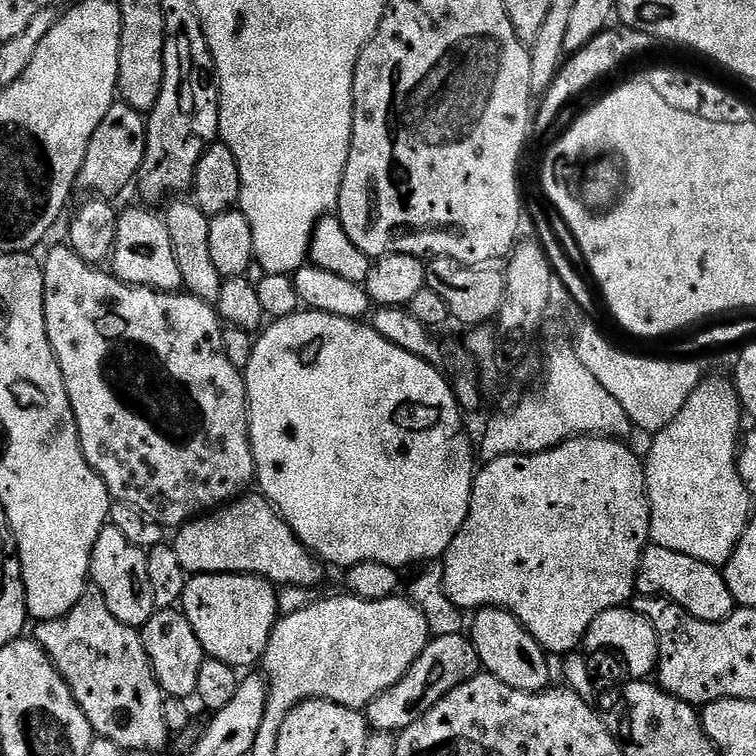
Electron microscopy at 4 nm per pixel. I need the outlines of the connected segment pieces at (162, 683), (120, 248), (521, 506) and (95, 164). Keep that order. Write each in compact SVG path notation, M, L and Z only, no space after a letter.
M179 607L157 608L139 633L142 646L146 646L154 678L165 697L191 701L198 690L198 674L202 671L202 662L206 657L202 642L198 642L198 634L194 634L194 626L190 626L183 611Z
M128 208L118 215L118 234L110 257L110 271L123 284L137 284L143 288L157 288L159 292L179 292L184 287L182 273L178 270L178 261L174 259L174 246L170 246L170 230L163 219L144 208Z
M575 436L572 440L563 440L557 448L551 448L529 456L499 456L483 465L484 469L475 473L472 482L470 510L462 530L454 534L454 542L444 551L444 588L445 594L456 608L461 610L479 610L481 608L503 608L534 637L545 653L560 652L567 654L581 647L584 632L596 615L611 608L627 605L633 599L636 589L636 572L639 570L640 556L650 543L650 510L648 509L648 491L644 488L644 466L641 457L636 457L630 449L616 438L606 436Z
M123 102L112 104L98 130L94 130L94 138L90 138L86 162L82 162L79 187L100 198L116 198L131 180L133 183L139 177L142 158L146 154L147 133L148 126L141 112Z

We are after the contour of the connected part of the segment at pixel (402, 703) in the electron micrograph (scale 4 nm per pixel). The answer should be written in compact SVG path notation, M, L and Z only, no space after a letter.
M467 635L429 639L427 646L418 654L414 666L390 690L378 694L368 703L366 719L375 731L399 734L404 732L418 718L422 718L443 696L450 694L459 684L464 684L481 671L480 659L476 647Z

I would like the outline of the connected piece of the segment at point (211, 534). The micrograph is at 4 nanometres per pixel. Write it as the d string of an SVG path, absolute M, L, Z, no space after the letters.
M241 495L207 514L197 516L175 533L177 536L176 540L174 539L174 547L178 554L178 562L182 562L185 572L235 572L261 577L276 586L293 584L309 590L315 589L315 584L324 576L325 565L305 548L304 543L296 537L294 530L290 530L290 526L265 496L248 495Z

